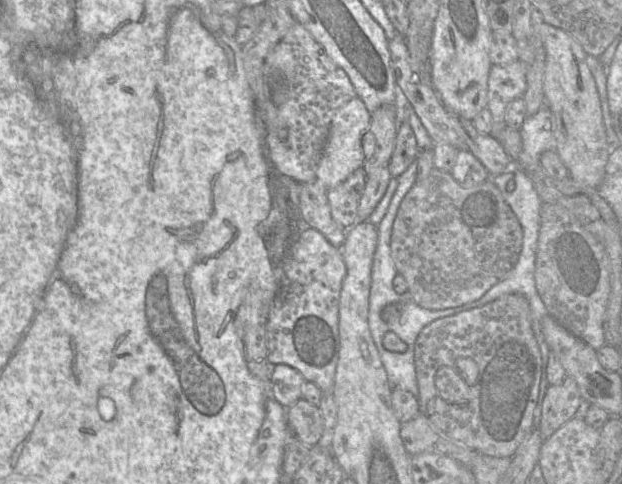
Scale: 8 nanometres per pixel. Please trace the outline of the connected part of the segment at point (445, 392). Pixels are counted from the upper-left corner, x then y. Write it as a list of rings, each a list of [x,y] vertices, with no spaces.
[[[441,366],[436,371],[435,386],[440,397],[450,404],[467,405],[471,399],[469,385],[447,366]]]

